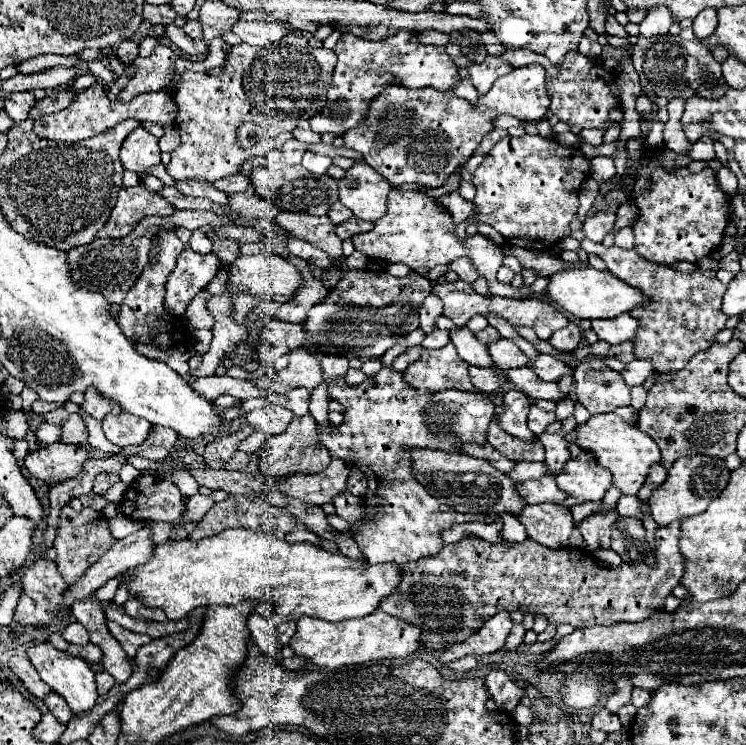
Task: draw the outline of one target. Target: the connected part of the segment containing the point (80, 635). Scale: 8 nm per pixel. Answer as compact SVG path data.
M70 621L68 625L64 625L60 629L60 635L68 641L68 643L78 643L78 645L86 645L88 639L88 631L84 631L84 627L78 621Z

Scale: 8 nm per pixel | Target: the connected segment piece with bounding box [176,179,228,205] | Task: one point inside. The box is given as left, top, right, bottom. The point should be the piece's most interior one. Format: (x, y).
(198, 187)

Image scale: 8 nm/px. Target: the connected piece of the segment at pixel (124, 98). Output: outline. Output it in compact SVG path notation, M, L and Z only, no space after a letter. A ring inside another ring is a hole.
M158 45L152 51L152 55L146 59L142 57L134 59L134 65L138 71L118 93L118 101L128 103L142 93L164 89L164 83L172 81L174 77L174 61L176 61L176 53L166 45Z

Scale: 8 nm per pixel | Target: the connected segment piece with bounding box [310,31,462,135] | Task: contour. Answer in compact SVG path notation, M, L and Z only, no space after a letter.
M398 31L392 35L392 39L384 39L380 43L344 33L336 43L334 53L338 55L338 63L328 91L340 91L340 119L334 119L326 111L314 115L310 119L310 129L320 135L344 135L346 131L360 125L366 119L372 99L376 99L388 85L396 83L410 89L432 87L438 91L450 91L462 81L458 67L452 63L452 59L448 59L444 47L422 45L410 31Z

